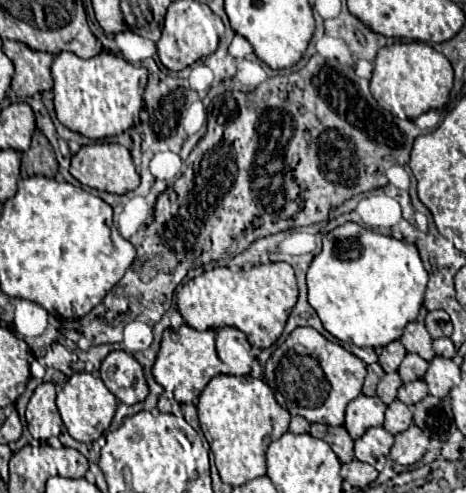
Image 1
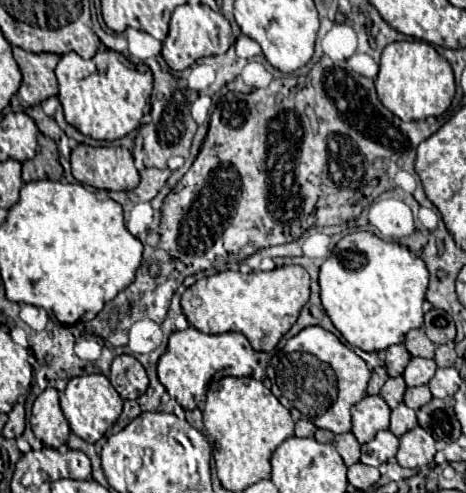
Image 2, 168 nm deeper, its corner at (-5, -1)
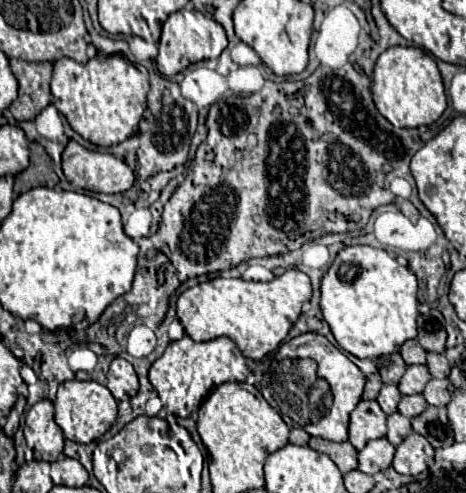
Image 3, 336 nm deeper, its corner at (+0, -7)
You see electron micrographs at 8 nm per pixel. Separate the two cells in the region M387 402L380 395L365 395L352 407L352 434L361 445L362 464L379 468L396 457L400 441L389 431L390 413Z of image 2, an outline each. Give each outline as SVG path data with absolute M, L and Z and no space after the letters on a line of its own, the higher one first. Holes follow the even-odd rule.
M365 395L365 398L352 407L352 434L359 445L371 442L377 432L388 430L390 427L390 413L387 402L380 395Z
M389 429L377 432L371 442L361 445L362 464L379 468L381 464L396 457L399 450L400 441L397 436L393 435Z

